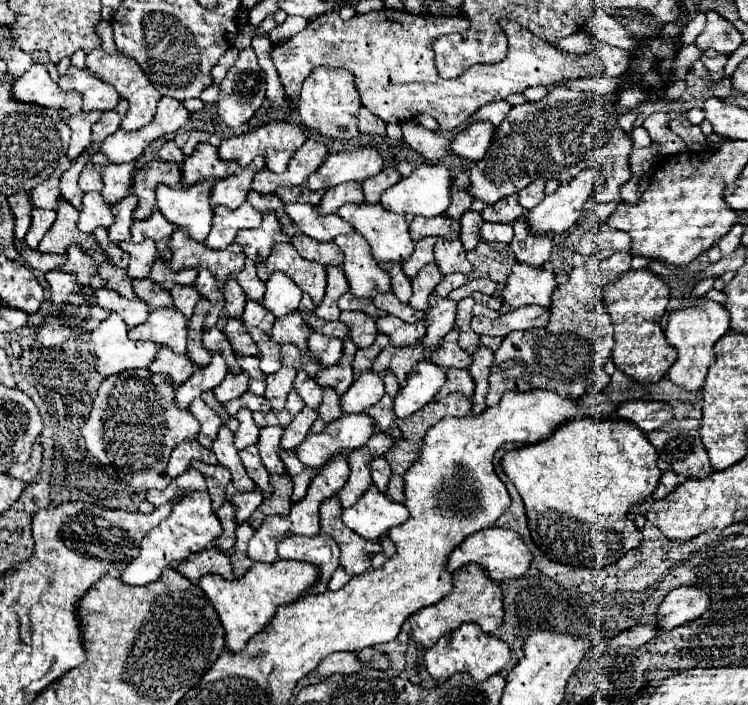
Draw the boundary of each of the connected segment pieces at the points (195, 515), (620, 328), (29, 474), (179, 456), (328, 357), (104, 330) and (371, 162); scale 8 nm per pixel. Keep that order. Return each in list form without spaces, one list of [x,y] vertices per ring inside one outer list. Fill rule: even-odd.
[[[206,491],[188,493],[180,503],[172,507],[172,513],[168,519],[160,521],[156,529],[150,529],[140,545],[140,555],[136,561],[132,561],[122,573],[120,581],[126,581],[126,585],[148,585],[152,581],[158,581],[160,573],[172,563],[172,561],[184,561],[192,553],[198,553],[200,549],[206,549],[212,545],[212,541],[220,535],[222,525],[216,517],[216,513],[210,507],[210,497]]]
[[[630,269],[618,281],[608,283],[604,287],[604,303],[606,303],[606,311],[612,317],[612,325],[614,325],[612,361],[614,361],[616,369],[620,369],[624,375],[632,377],[638,383],[644,383],[644,385],[658,383],[676,361],[676,349],[672,349],[672,345],[666,341],[664,331],[660,327],[660,319],[666,313],[668,303],[670,303],[670,289],[664,283],[664,279],[660,279],[658,275],[654,275],[648,269]]]
[[[34,443],[32,447],[32,455],[26,463],[16,463],[8,469],[8,475],[12,479],[18,479],[18,481],[24,481],[24,483],[32,483],[34,475],[40,471],[40,465],[42,465],[42,445],[40,443]]]
[[[184,441],[184,443],[178,445],[178,447],[174,449],[174,453],[170,455],[166,473],[174,479],[174,477],[178,477],[180,473],[188,471],[188,467],[190,467],[192,461],[204,461],[204,463],[212,465],[212,463],[216,463],[216,457],[214,457],[214,453],[212,453],[210,449],[204,449],[198,441]]]
[[[312,331],[308,339],[308,353],[316,357],[320,367],[330,367],[330,365],[336,365],[336,361],[340,361],[342,357],[342,343],[344,343],[342,339],[324,337],[322,333]]]
[[[110,313],[106,321],[102,321],[92,333],[90,333],[90,341],[88,341],[88,351],[92,351],[94,355],[94,363],[96,363],[96,371],[102,377],[108,375],[118,375],[124,373],[128,369],[146,369],[150,367],[150,363],[154,361],[154,355],[158,351],[158,347],[150,341],[130,341],[128,339],[128,327],[122,321],[122,317],[118,313]]]
[[[356,147],[352,151],[342,151],[330,155],[312,177],[308,177],[308,189],[330,189],[340,183],[362,183],[374,177],[384,167],[384,159],[376,147]]]

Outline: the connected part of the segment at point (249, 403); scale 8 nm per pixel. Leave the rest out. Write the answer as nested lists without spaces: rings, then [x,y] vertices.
[[[244,393],[244,397],[238,397],[234,401],[230,401],[228,405],[224,405],[228,415],[236,415],[238,409],[246,407],[250,411],[262,411],[262,413],[268,413],[270,411],[270,401],[266,397],[258,397],[258,395],[252,395],[252,393]]]

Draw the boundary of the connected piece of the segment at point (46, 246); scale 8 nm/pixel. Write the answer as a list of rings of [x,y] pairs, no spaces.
[[[60,199],[56,213],[58,213],[58,217],[56,217],[54,225],[48,229],[48,233],[44,235],[44,239],[40,241],[38,251],[64,255],[66,247],[78,245],[80,249],[84,249],[92,257],[92,263],[96,267],[100,267],[106,261],[106,255],[100,249],[100,245],[94,241],[92,235],[84,235],[78,231],[78,227],[76,227],[78,211],[72,209],[72,205],[68,205],[68,201]]]

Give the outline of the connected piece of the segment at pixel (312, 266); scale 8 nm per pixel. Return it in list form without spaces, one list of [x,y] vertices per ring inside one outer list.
[[[280,243],[274,247],[270,257],[262,265],[258,265],[258,277],[266,281],[270,273],[276,271],[292,277],[300,291],[310,295],[316,307],[320,305],[326,289],[326,269],[320,263],[302,259],[296,249],[292,249],[292,243]]]

